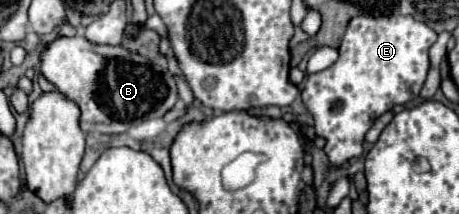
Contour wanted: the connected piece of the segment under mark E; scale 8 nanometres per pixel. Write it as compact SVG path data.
M355 16L339 46L339 60L329 66L323 72L309 74L303 84L303 102L307 110L313 114L315 120L315 134L325 140L325 154L329 156L331 164L341 166L343 162L351 160L353 156L363 154L363 140L367 130L373 126L373 122L385 114L387 110L393 110L397 104L407 104L419 96L419 90L427 78L429 70L429 56L427 50L437 40L437 34L427 26L415 20L413 16Z

